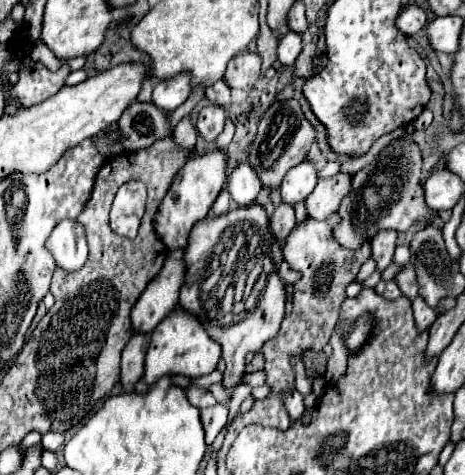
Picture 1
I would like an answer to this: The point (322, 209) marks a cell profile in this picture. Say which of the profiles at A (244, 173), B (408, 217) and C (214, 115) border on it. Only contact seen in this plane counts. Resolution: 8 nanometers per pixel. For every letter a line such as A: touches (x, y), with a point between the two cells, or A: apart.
A: apart
B: touches (345, 194)
C: apart

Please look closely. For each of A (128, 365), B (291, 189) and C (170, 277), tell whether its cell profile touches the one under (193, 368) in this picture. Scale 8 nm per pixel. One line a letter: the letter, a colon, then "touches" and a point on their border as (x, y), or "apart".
A: touches (145, 355)
B: apart
C: touches (163, 318)

